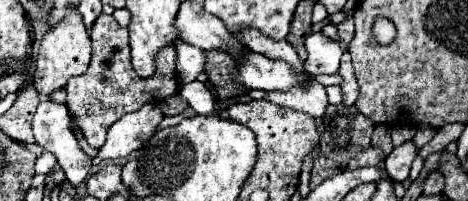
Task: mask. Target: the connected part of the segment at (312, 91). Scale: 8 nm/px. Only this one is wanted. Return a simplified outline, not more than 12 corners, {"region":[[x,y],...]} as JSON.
{"region":[[310,80],[306,90],[268,92],[270,102],[324,116],[328,96],[322,84]]}

